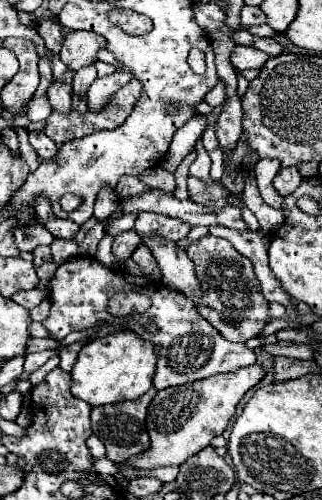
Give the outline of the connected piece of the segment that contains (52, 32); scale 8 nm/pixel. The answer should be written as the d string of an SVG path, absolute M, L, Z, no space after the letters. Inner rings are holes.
M51 19L41 21L37 33L45 39L45 45L47 45L49 51L53 51L53 53L61 51L61 45L63 45L63 27L57 21L51 21Z

